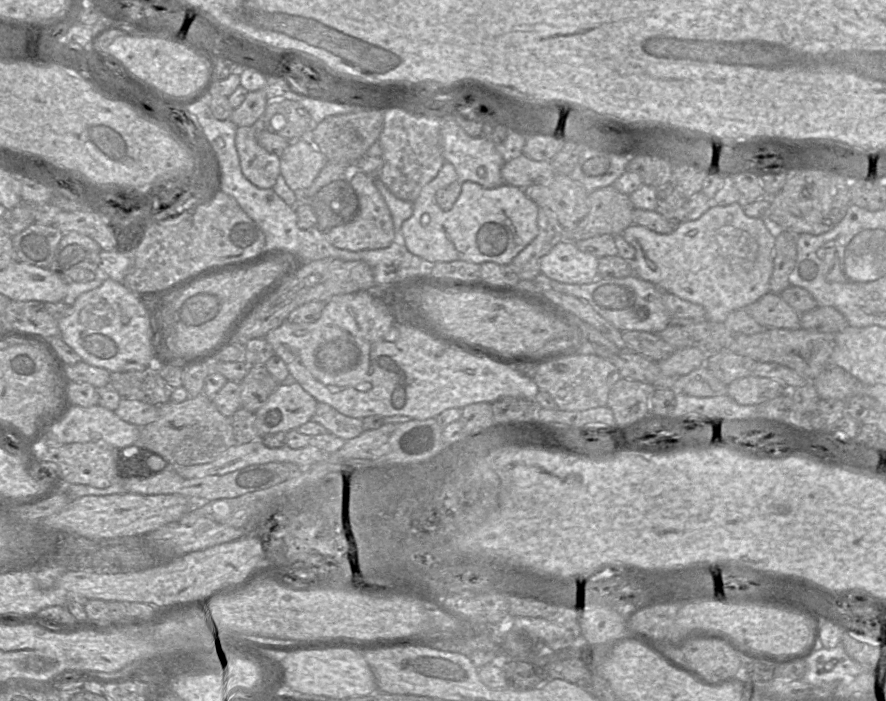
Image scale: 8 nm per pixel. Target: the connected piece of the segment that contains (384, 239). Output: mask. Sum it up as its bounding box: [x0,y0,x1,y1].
[327,170,396,252]

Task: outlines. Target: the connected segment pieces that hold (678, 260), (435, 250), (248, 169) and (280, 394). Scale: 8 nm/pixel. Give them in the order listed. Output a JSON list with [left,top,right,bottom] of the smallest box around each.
[[623,202,775,322],[401,162,538,264],[235,125,280,189],[255,383,317,437]]

